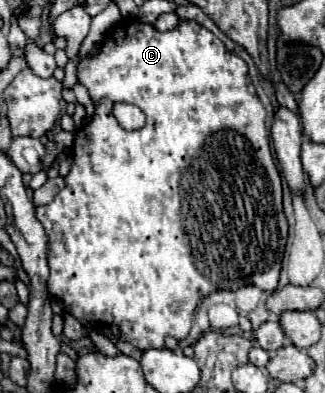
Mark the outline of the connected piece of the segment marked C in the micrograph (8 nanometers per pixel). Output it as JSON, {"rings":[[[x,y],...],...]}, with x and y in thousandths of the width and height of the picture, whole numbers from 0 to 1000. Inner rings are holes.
{"rings":[[[385,46],[372,51],[372,66],[354,71],[329,97],[323,107],[305,117],[305,132],[298,142],[286,148],[255,148],[243,158],[243,183],[237,183],[237,198],[243,209],[255,209],[274,229],[274,244],[280,254],[292,260],[292,295],[280,300],[274,316],[262,316],[255,326],[237,331],[237,346],[231,346],[231,361],[225,361],[225,417],[218,417],[218,433],[200,453],[200,478],[163,504],[163,514],[151,514],[145,524],[114,524],[114,555],[126,560],[126,570],[138,575],[145,585],[145,601],[151,601],[151,682],[157,682],[157,702],[151,702],[151,743],[175,758],[188,758],[206,779],[212,779],[212,794],[268,835],[286,835],[286,830],[305,830],[305,824],[354,824],[372,845],[372,865],[385,870],[403,870],[409,880],[422,880],[428,891],[458,891],[458,885],[502,885],[502,865],[508,855],[532,855],[538,865],[557,865],[569,855],[582,855],[582,840],[588,840],[588,819],[594,819],[594,799],[600,799],[600,784],[612,774],[618,758],[631,758],[637,748],[662,743],[662,738],[735,738],[748,728],[791,728],[815,743],[840,743],[852,733],[852,718],[858,718],[858,692],[865,692],[865,656],[871,656],[871,636],[877,636],[877,611],[883,611],[883,560],[877,560],[877,545],[871,545],[871,524],[865,524],[865,448],[858,448],[858,433],[840,412],[840,397],[834,397],[831,374],[831,336],[815,321],[815,275],[809,265],[797,260],[797,249],[785,239],[766,239],[760,234],[760,163],[717,132],[705,132],[692,122],[692,112],[649,81],[637,76],[631,66],[618,66],[612,56],[600,51],[557,51],[557,61],[538,71],[538,76],[514,76],[514,81],[483,81],[465,61],[440,61],[428,56],[422,46]],[[354,260],[397,260],[397,265],[415,265],[440,280],[446,290],[446,321],[428,326],[428,331],[385,331],[366,321],[366,310],[354,305],[342,275]]]}

